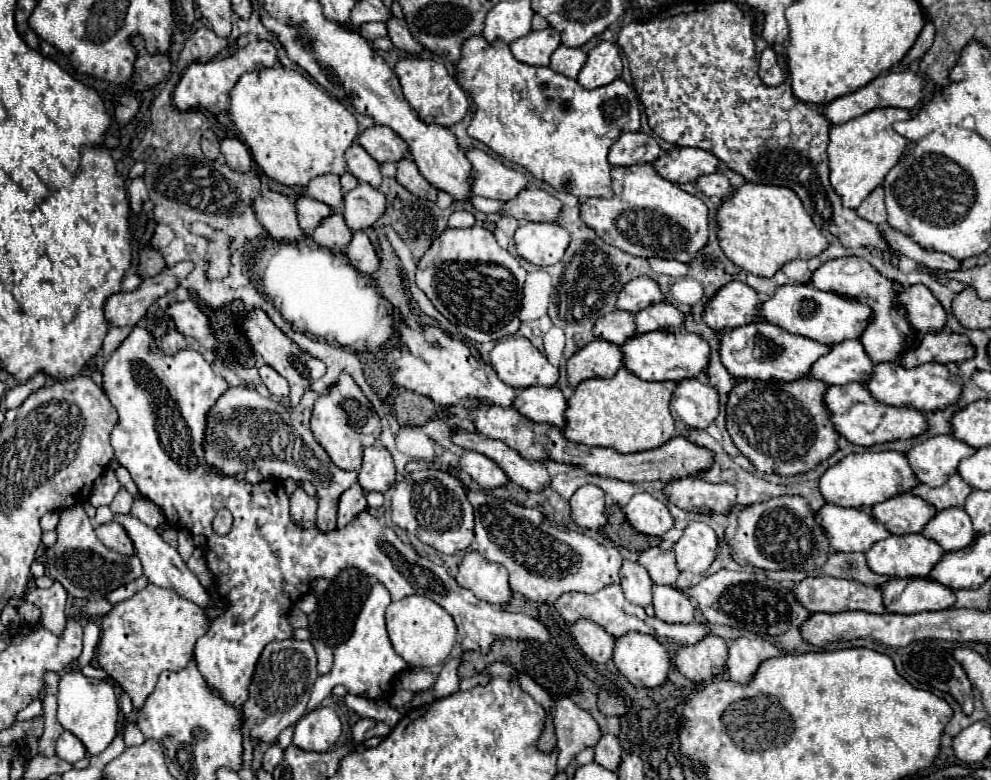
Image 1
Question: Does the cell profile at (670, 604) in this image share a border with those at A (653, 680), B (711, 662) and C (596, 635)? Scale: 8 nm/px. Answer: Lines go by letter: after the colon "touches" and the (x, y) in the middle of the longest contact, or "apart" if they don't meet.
A: apart
B: apart
C: apart

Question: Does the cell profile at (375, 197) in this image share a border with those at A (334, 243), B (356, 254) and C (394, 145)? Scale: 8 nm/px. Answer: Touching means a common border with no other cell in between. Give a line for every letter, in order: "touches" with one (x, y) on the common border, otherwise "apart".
A: touches (345, 222)
B: touches (360, 229)
C: apart

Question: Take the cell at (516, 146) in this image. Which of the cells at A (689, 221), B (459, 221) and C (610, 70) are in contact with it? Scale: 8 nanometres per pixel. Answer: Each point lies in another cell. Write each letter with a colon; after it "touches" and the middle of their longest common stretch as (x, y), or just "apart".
A: touches (611, 187)
B: apart
C: touches (595, 87)

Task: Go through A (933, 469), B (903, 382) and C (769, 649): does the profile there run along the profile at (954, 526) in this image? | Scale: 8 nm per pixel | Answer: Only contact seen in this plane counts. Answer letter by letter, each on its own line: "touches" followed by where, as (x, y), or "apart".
A: apart
B: apart
C: apart

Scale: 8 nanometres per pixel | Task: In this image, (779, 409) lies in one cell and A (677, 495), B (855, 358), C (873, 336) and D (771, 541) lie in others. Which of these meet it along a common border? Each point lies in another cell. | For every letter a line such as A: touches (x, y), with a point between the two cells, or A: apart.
A: apart
B: touches (819, 380)
C: apart
D: apart

